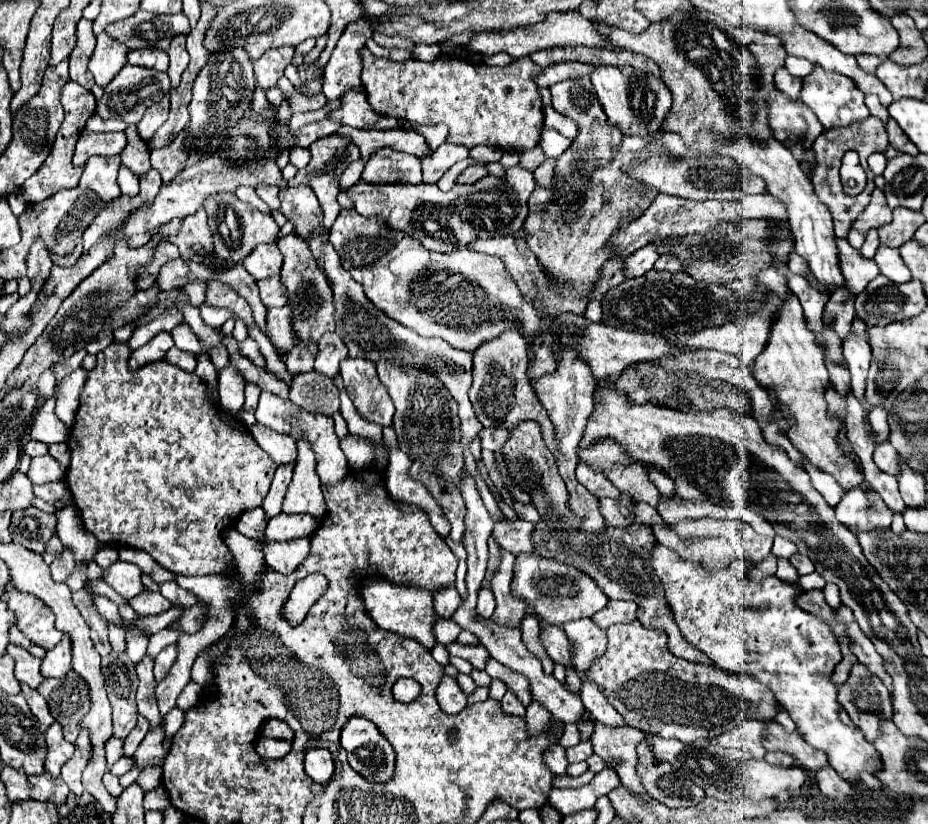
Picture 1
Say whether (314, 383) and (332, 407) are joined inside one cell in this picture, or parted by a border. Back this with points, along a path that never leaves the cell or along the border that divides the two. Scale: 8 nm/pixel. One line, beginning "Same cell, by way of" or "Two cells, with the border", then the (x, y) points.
Same cell, by way of (320, 395)

